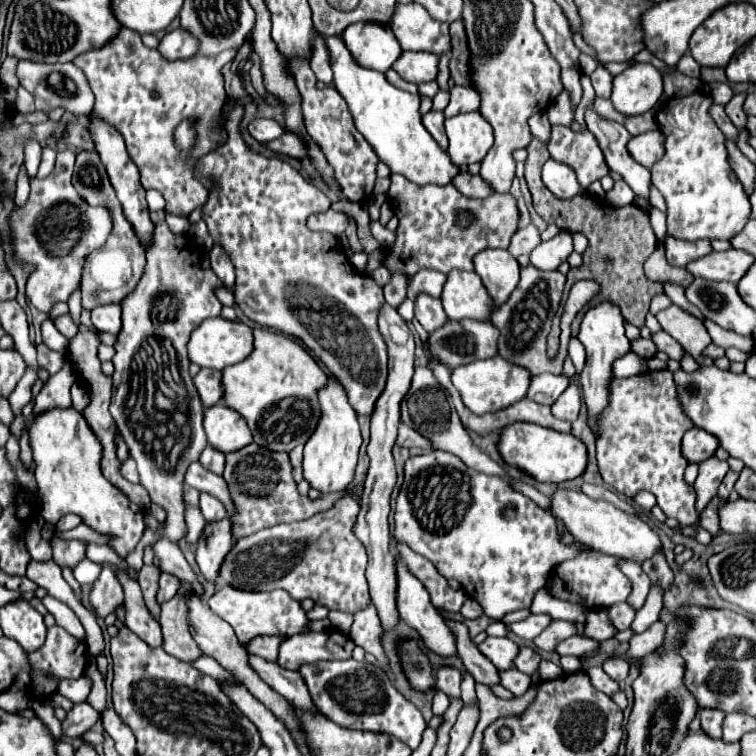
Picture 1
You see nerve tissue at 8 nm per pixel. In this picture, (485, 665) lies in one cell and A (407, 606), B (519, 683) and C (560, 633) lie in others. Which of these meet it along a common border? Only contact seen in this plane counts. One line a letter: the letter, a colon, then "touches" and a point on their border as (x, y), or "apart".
A: touches (452, 634)
B: touches (498, 676)
C: apart

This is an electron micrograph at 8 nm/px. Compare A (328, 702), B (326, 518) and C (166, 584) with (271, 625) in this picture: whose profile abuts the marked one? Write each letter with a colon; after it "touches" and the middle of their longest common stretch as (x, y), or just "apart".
A: apart
B: touches (261, 590)
C: apart

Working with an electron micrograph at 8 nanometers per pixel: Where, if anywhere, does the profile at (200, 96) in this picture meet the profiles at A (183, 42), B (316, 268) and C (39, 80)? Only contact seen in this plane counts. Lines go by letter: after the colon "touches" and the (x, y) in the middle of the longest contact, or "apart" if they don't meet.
A: touches (175, 58)
B: touches (208, 153)
C: touches (88, 84)

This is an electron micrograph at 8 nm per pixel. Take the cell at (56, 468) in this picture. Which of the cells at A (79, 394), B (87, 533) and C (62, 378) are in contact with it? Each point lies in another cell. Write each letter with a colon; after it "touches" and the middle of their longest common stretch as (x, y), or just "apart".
A: touches (76, 409)
B: touches (97, 531)
C: touches (51, 407)

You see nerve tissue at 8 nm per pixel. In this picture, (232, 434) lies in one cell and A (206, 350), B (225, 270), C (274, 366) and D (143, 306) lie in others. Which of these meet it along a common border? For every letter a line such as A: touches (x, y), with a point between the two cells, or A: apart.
A: apart
B: apart
C: touches (242, 418)
D: touches (203, 427)

